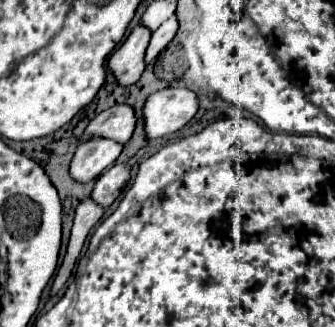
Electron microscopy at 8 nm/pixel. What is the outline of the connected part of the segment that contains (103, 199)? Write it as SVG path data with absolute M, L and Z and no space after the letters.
M113 165L107 169L95 183L91 199L101 207L111 207L113 201L121 195L129 181L129 167L127 165Z

